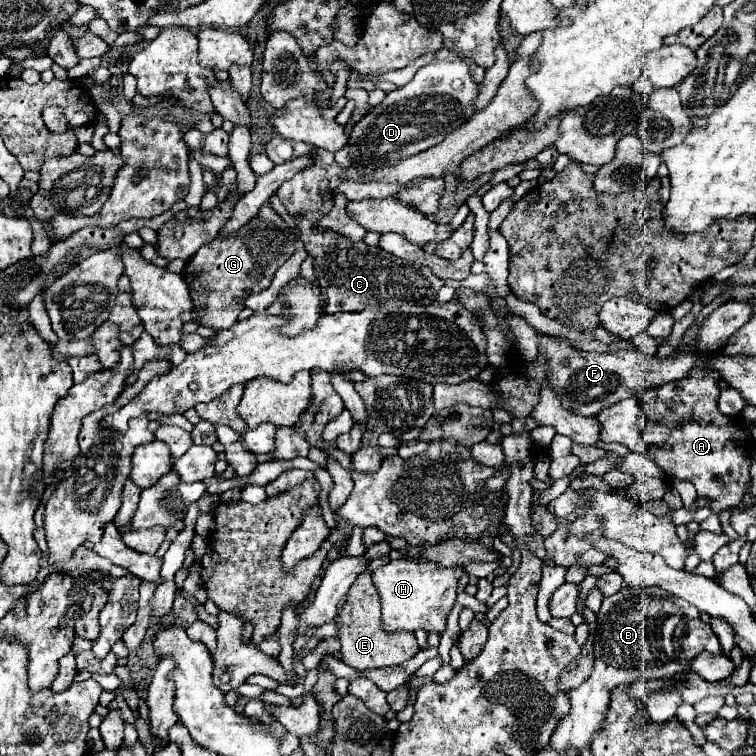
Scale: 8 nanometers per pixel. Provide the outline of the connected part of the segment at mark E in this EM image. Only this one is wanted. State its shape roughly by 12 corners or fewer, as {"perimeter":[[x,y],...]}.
{"perimeter":[[373,560],[349,589],[339,641],[359,671],[401,665],[419,651],[413,633],[381,627]]}

